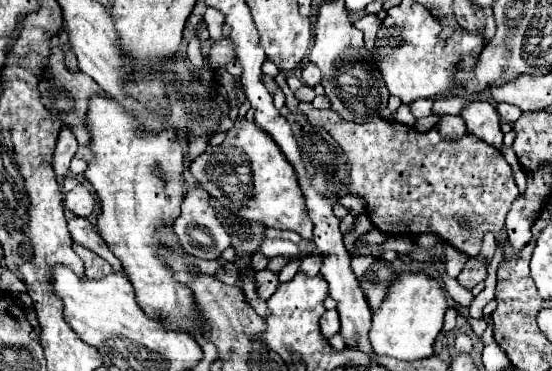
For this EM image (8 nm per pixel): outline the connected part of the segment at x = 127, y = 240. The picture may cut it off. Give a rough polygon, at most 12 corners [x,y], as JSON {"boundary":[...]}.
{"boundary":[[89,97],[99,235],[139,307],[203,341],[159,257],[187,189],[179,135]]}

